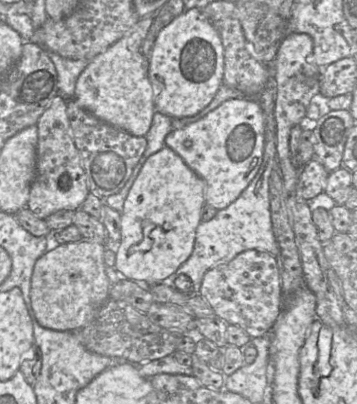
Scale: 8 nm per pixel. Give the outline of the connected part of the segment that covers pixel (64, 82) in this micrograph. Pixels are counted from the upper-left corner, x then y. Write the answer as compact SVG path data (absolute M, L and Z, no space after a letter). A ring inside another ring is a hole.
M48 52L58 75L58 96L64 100L74 100L76 82L90 61L67 59L57 53Z

